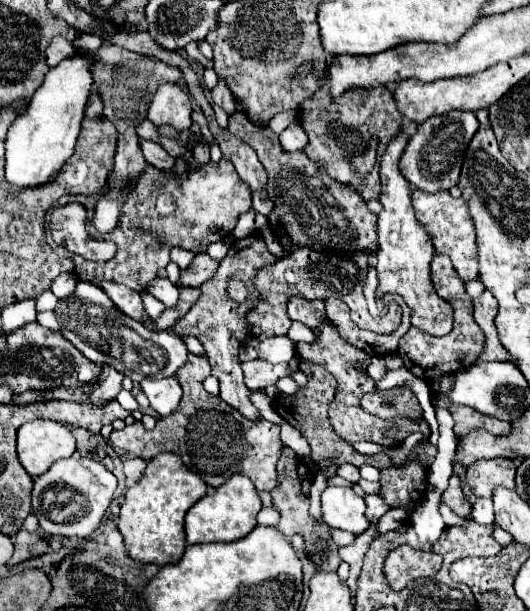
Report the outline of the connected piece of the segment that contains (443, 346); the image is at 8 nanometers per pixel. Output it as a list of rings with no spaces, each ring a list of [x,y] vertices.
[[[434,256],[432,260],[432,284],[434,290],[438,292],[440,298],[444,298],[446,302],[450,302],[450,306],[454,308],[454,328],[450,334],[442,336],[442,338],[434,338],[418,328],[410,328],[398,346],[398,356],[404,360],[404,366],[426,380],[436,380],[444,374],[454,374],[470,364],[474,364],[486,344],[486,334],[482,332],[482,328],[476,324],[476,320],[472,318],[472,300],[464,290],[464,282],[458,278],[458,274],[454,274],[454,266],[450,262],[450,258],[446,256]]]

